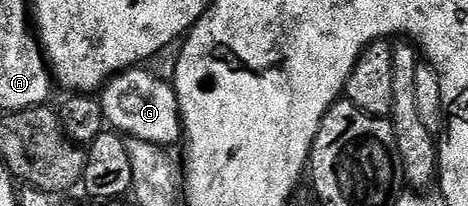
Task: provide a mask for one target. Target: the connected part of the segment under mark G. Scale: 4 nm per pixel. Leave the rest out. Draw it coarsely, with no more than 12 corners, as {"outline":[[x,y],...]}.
{"outline":[[149,68],[101,90],[105,124],[163,147],[183,140],[173,84]]}

